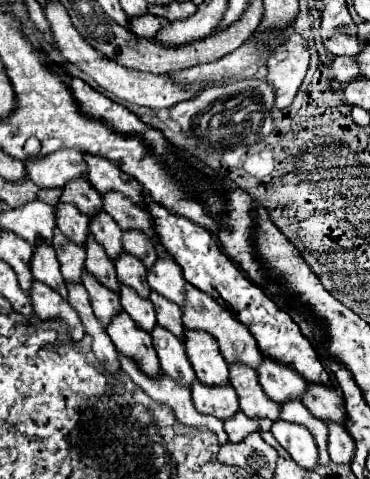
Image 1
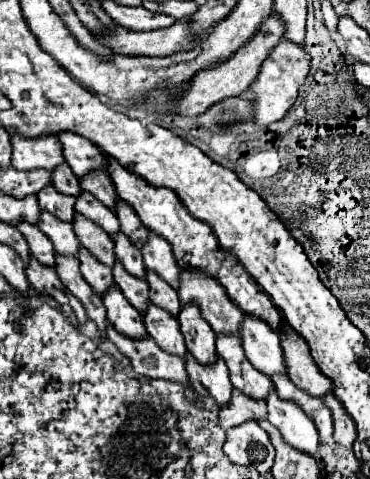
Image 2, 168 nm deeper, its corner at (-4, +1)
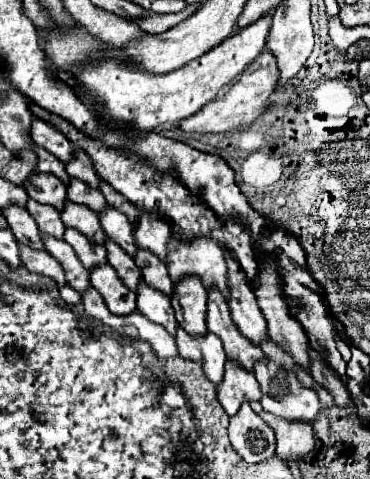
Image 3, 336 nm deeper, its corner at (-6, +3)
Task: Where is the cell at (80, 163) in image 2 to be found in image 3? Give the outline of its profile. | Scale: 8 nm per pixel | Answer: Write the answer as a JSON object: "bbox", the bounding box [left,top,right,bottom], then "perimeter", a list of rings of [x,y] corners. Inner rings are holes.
{"bbox":[30,120,74,164],"perimeter":[[[34,120],[30,134],[34,138],[34,142],[42,148],[46,148],[50,154],[54,154],[58,160],[62,160],[64,164],[72,160],[74,156],[74,146],[70,144],[70,140],[66,140],[66,136],[62,136],[62,132],[58,132],[54,126],[42,122],[42,120]]]}

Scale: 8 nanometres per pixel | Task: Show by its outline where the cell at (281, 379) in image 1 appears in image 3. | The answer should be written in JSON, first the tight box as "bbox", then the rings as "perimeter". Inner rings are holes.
{"bbox":[224,250,268,344],"perimeter":[[[224,250],[226,262],[228,262],[228,286],[230,286],[230,312],[232,312],[232,320],[238,326],[238,330],[242,332],[242,336],[246,336],[252,344],[260,344],[262,340],[268,340],[268,328],[266,328],[266,320],[258,308],[254,290],[250,286],[250,282],[246,280],[246,276],[242,274],[238,262],[230,256],[228,250]]]}

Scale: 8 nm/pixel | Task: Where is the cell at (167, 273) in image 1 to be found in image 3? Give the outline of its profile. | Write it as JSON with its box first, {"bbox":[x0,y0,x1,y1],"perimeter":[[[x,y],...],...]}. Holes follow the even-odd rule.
{"bbox":[134,212,172,262],"perimeter":[[[140,212],[140,222],[134,228],[134,238],[138,248],[152,252],[162,262],[166,262],[168,256],[166,246],[172,238],[172,232],[170,232],[170,224],[164,218],[150,212]]]}

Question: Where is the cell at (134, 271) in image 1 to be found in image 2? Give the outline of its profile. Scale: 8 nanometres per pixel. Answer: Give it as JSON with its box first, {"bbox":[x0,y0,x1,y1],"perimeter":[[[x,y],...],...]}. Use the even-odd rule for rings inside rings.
{"bbox":[112,232,146,278],"perimeter":[[[124,232],[112,236],[112,242],[114,242],[116,258],[124,264],[124,268],[136,278],[146,278],[146,268],[144,268],[144,260],[140,258],[140,248],[136,248]]]}

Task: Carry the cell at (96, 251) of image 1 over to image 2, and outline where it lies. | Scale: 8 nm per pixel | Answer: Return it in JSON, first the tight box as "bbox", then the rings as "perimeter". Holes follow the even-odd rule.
{"bbox":[72,214,114,266],"perimeter":[[[74,214],[72,226],[76,230],[78,242],[82,246],[86,246],[90,250],[90,254],[94,254],[106,266],[114,266],[114,246],[112,246],[112,238],[108,238],[108,234],[98,224],[94,224],[92,220],[84,218],[82,214]]]}

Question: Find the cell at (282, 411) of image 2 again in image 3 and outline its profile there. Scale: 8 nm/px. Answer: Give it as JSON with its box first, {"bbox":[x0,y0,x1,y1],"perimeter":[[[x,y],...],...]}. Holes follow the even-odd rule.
{"bbox":[254,360,320,424],"perimeter":[[[262,360],[254,366],[254,376],[262,388],[262,408],[278,418],[312,424],[320,412],[314,390],[304,388],[294,372],[286,372],[274,362]]]}

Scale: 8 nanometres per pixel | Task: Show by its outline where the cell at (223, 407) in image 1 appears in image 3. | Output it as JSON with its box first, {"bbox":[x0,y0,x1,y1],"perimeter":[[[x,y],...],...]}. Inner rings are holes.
{"bbox":[176,328,226,384],"perimeter":[[[178,328],[176,344],[178,344],[178,352],[182,358],[204,364],[202,370],[208,380],[212,380],[214,384],[222,382],[226,354],[224,354],[224,348],[222,348],[222,342],[218,340],[218,336],[206,334],[202,338],[192,338],[182,328]]]}

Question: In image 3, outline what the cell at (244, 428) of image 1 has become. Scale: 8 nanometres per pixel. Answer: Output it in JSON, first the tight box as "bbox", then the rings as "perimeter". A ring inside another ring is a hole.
{"bbox":[218,362,262,416],"perimeter":[[[228,362],[222,384],[218,386],[218,402],[226,410],[228,416],[234,416],[244,402],[260,400],[262,392],[258,388],[258,380],[252,372],[246,372],[238,364]]]}

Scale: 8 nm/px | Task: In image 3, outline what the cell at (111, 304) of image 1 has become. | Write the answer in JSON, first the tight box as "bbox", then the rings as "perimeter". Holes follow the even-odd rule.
{"bbox":[64,228,108,270],"perimeter":[[[68,228],[66,234],[64,234],[64,240],[76,250],[76,254],[78,254],[80,262],[84,264],[84,268],[92,270],[92,268],[108,262],[108,260],[106,260],[106,248],[100,246],[100,244],[90,242],[90,240],[88,240],[84,234],[80,234],[78,230]]]}

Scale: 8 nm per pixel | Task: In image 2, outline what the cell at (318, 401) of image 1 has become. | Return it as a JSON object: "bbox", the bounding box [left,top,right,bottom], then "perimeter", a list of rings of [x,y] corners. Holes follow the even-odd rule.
{"bbox":[278,322,332,398],"perimeter":[[[286,322],[284,326],[280,326],[278,334],[280,334],[280,346],[284,352],[284,364],[290,380],[312,396],[322,398],[326,392],[330,392],[332,380],[320,374],[316,362],[312,362],[312,356],[304,338],[300,338],[300,334],[296,334]]]}

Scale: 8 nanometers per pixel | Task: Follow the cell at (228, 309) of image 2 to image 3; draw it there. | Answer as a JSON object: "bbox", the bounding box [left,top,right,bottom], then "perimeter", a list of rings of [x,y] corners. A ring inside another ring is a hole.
{"bbox":[168,238,228,300],"perimeter":[[[172,238],[168,242],[168,274],[176,284],[186,276],[198,276],[208,290],[218,288],[224,300],[228,300],[226,258],[214,240],[198,238],[194,244],[184,244]]]}

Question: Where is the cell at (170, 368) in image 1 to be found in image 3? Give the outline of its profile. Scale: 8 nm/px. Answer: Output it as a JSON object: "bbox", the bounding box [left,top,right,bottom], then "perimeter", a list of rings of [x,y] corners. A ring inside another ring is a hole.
{"bbox":[136,282,178,336],"perimeter":[[[140,282],[136,296],[138,296],[138,300],[136,300],[138,312],[144,314],[148,320],[164,326],[166,332],[170,332],[170,336],[176,336],[178,322],[174,318],[174,310],[172,310],[170,298],[166,294],[162,294],[160,290],[150,288],[144,282]]]}

